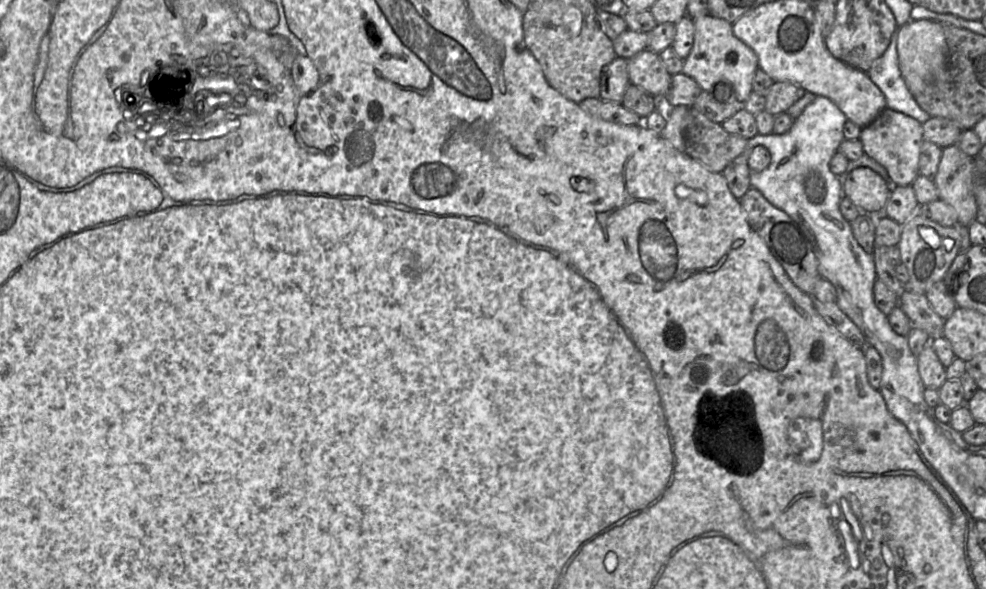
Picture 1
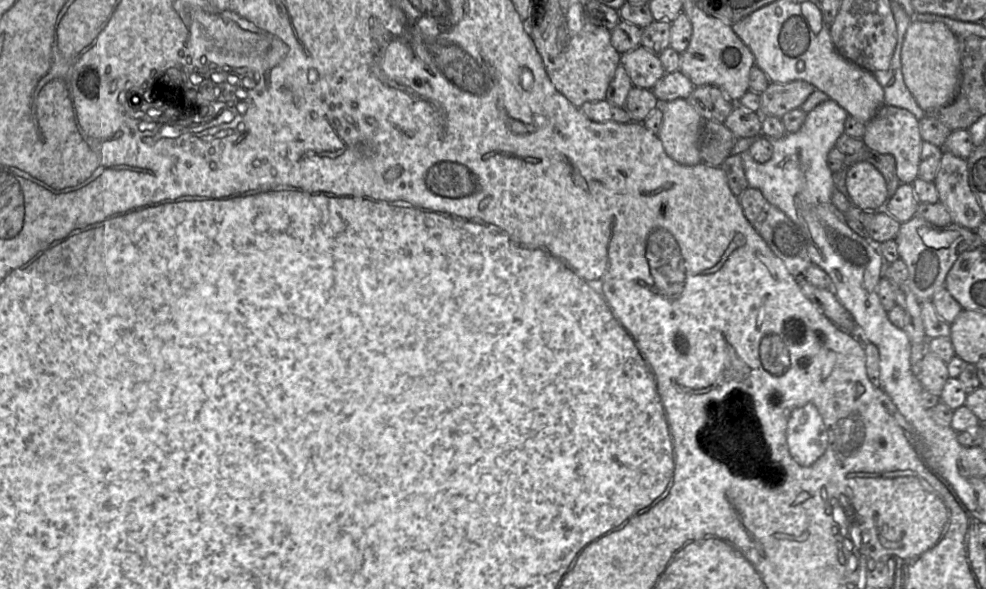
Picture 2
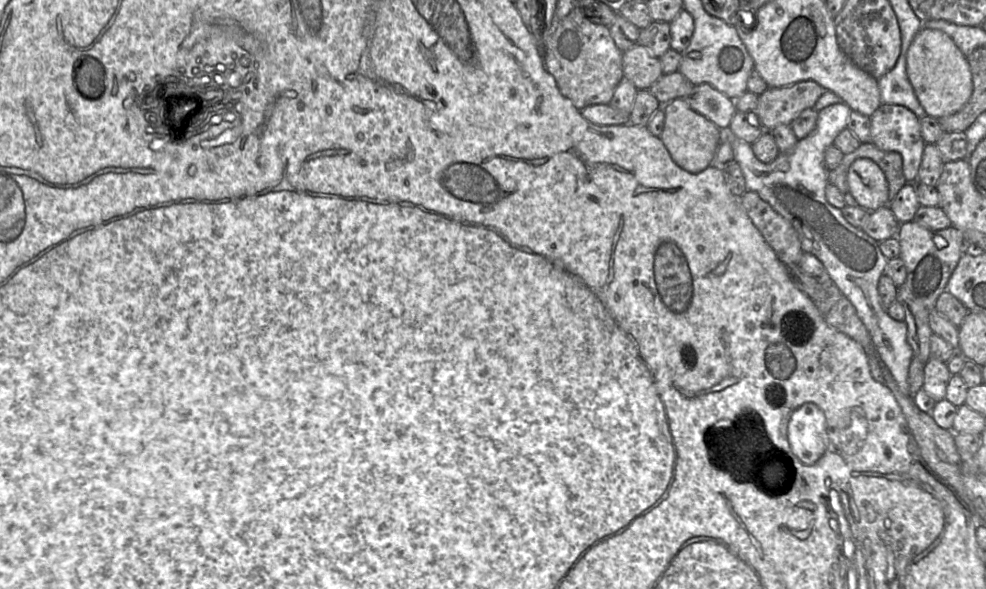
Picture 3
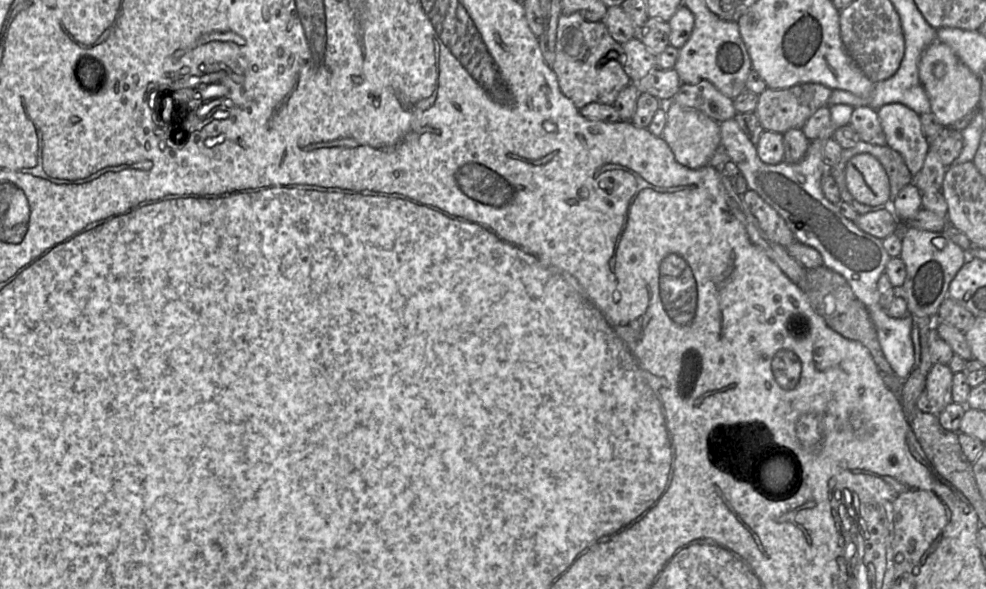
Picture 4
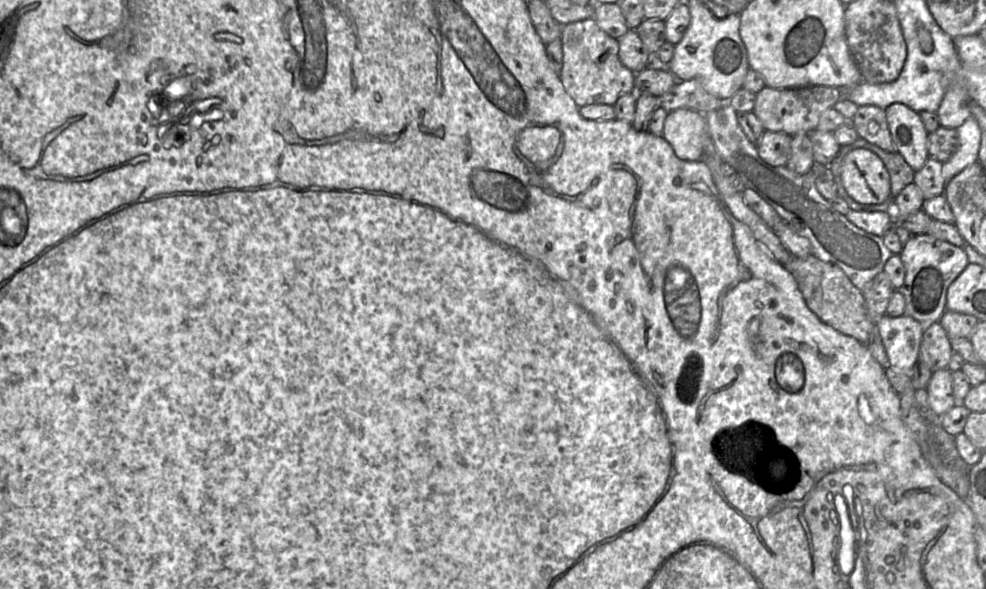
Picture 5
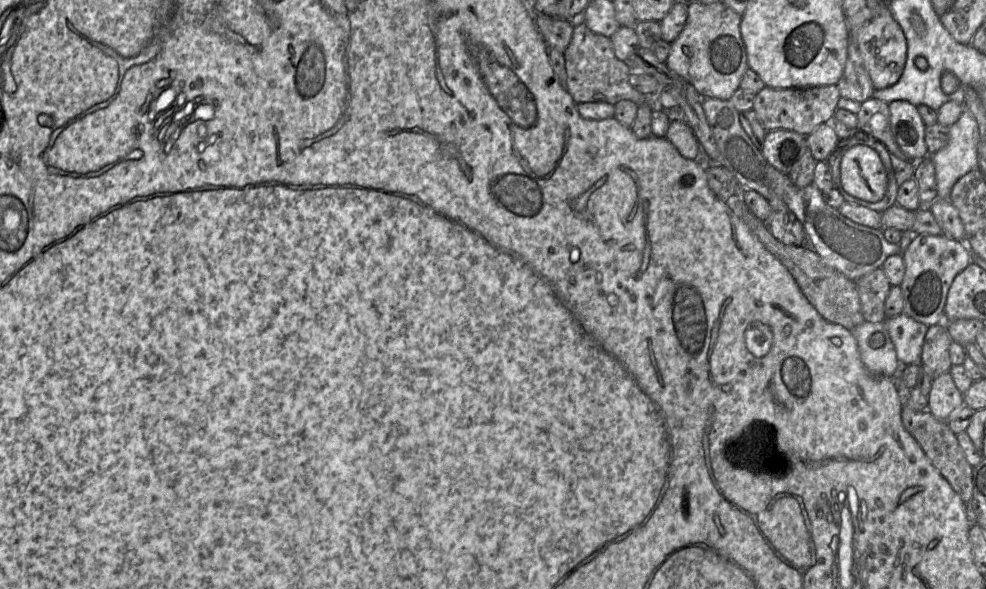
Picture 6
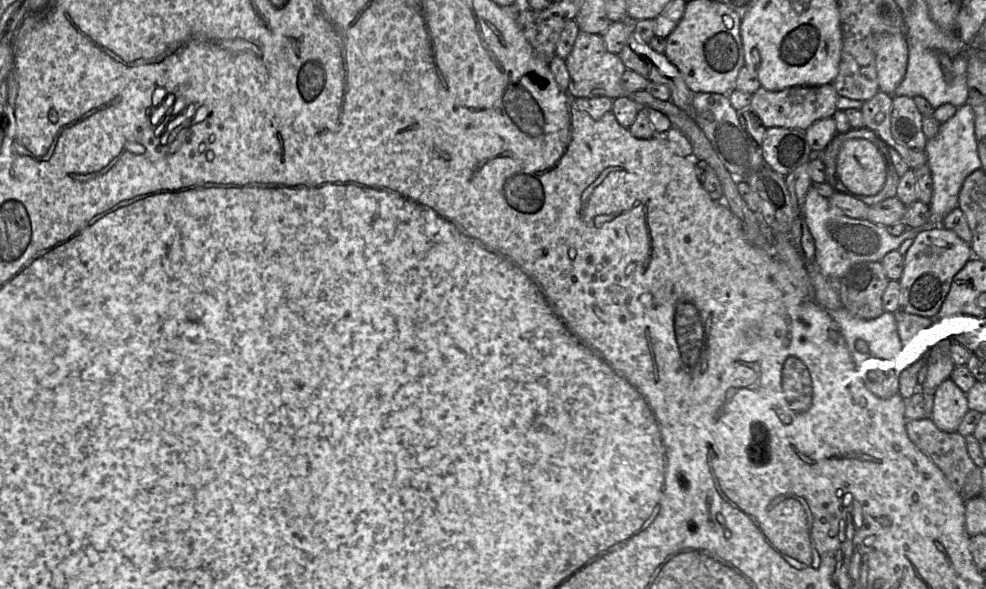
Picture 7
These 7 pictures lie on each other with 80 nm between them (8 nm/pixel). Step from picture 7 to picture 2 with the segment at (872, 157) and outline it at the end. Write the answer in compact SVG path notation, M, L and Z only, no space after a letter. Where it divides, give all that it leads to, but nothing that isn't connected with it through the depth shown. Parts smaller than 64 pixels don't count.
M869 162L854 164L847 172L845 186L854 206L859 209L879 211L887 203L885 179Z

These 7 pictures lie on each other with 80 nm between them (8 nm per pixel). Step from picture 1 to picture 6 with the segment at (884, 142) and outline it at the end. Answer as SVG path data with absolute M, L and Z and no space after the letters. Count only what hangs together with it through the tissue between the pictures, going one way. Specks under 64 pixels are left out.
M908 101L888 103L890 130L901 151L912 161L918 162L929 155L925 143L925 127L917 106Z

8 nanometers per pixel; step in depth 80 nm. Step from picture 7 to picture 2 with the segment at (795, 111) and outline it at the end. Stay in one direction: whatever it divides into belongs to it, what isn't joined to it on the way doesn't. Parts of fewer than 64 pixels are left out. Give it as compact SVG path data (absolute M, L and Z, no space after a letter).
M792 81L786 84L772 83L760 94L761 105L759 113L764 116L782 116L800 106L808 96L814 92L815 87L806 81Z

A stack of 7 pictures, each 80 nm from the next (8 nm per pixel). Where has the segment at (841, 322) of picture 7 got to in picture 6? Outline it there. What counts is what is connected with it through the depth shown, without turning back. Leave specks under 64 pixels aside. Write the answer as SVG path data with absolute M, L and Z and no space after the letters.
M864 321L851 332L857 341L861 360L868 371L874 376L893 378L900 370L900 362L885 322Z

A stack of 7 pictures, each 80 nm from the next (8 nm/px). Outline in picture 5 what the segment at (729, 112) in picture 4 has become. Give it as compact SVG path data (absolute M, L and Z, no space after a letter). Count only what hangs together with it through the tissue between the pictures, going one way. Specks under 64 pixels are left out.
M696 80L677 81L659 97L659 106L668 112L678 108L688 108L704 115L720 108L724 103L728 101L711 95Z

